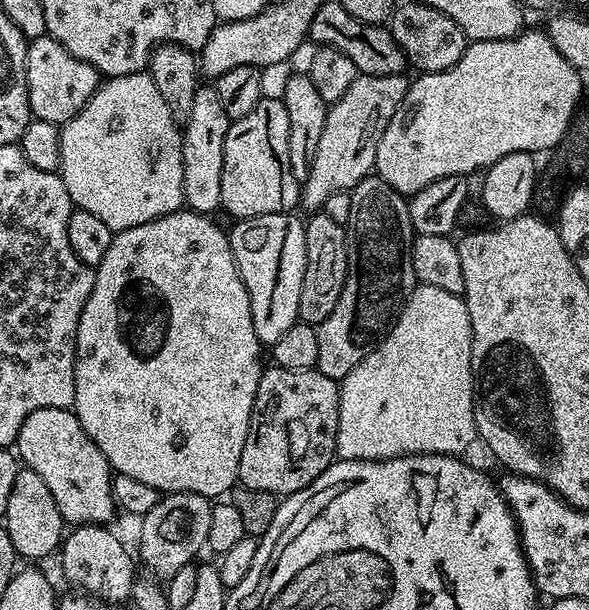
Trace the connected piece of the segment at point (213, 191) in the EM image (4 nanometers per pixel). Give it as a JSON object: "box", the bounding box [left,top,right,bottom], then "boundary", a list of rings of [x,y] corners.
{"box":[182,85,229,213],"boundary":[[[201,85],[194,93],[190,117],[182,124],[182,189],[187,210],[212,213],[220,207],[222,197],[222,153],[226,145],[229,120],[222,109],[215,86]]]}

